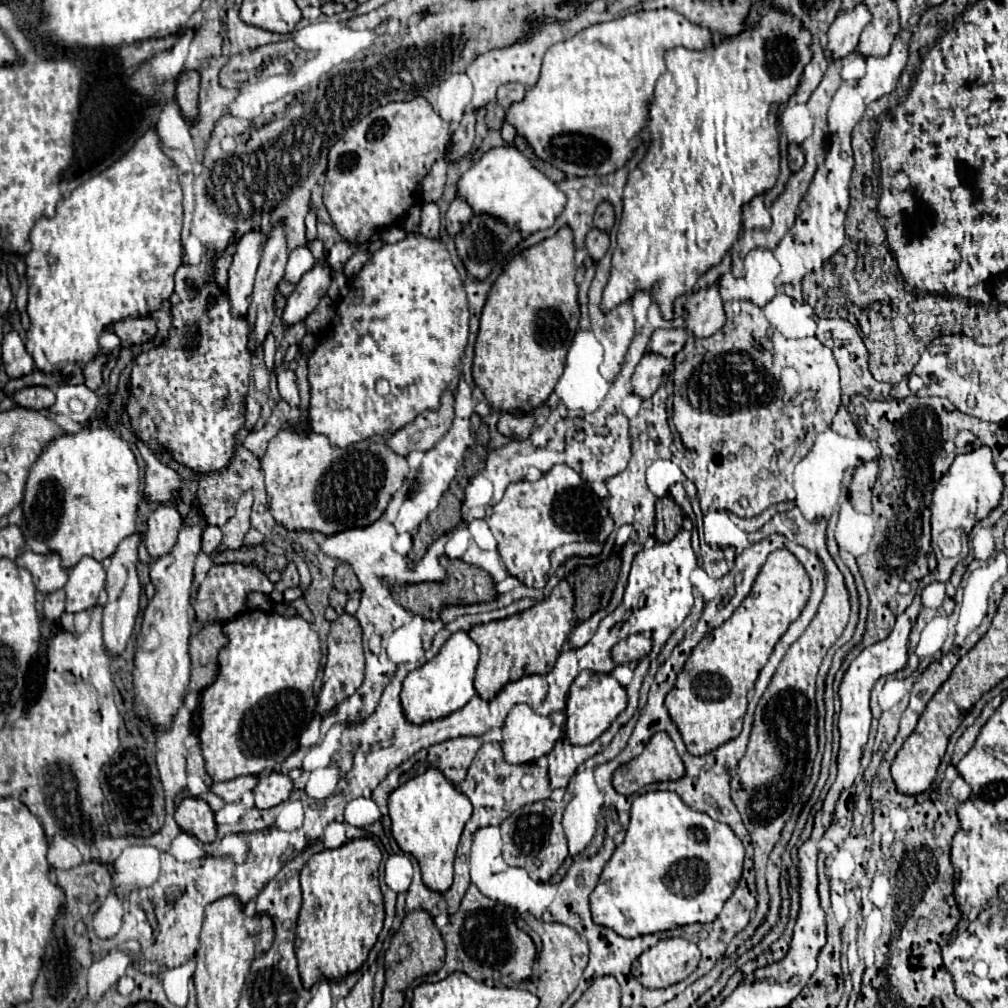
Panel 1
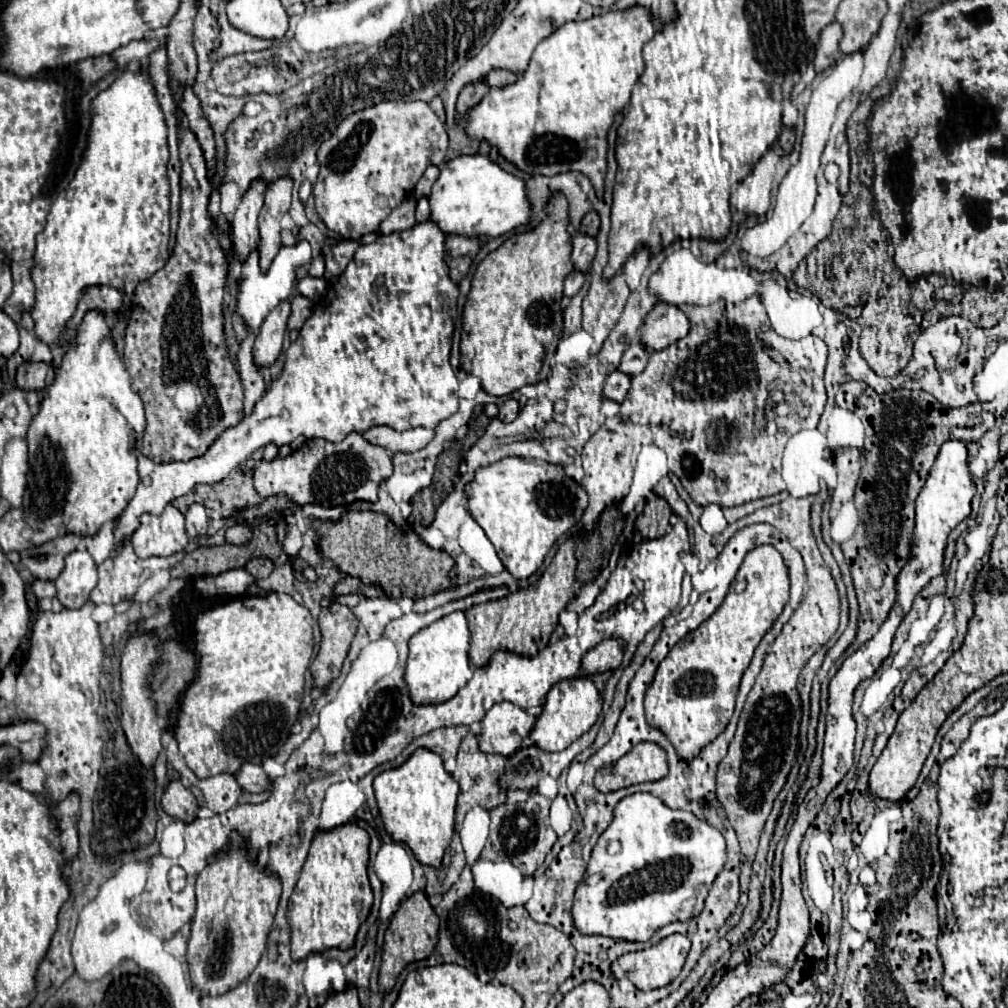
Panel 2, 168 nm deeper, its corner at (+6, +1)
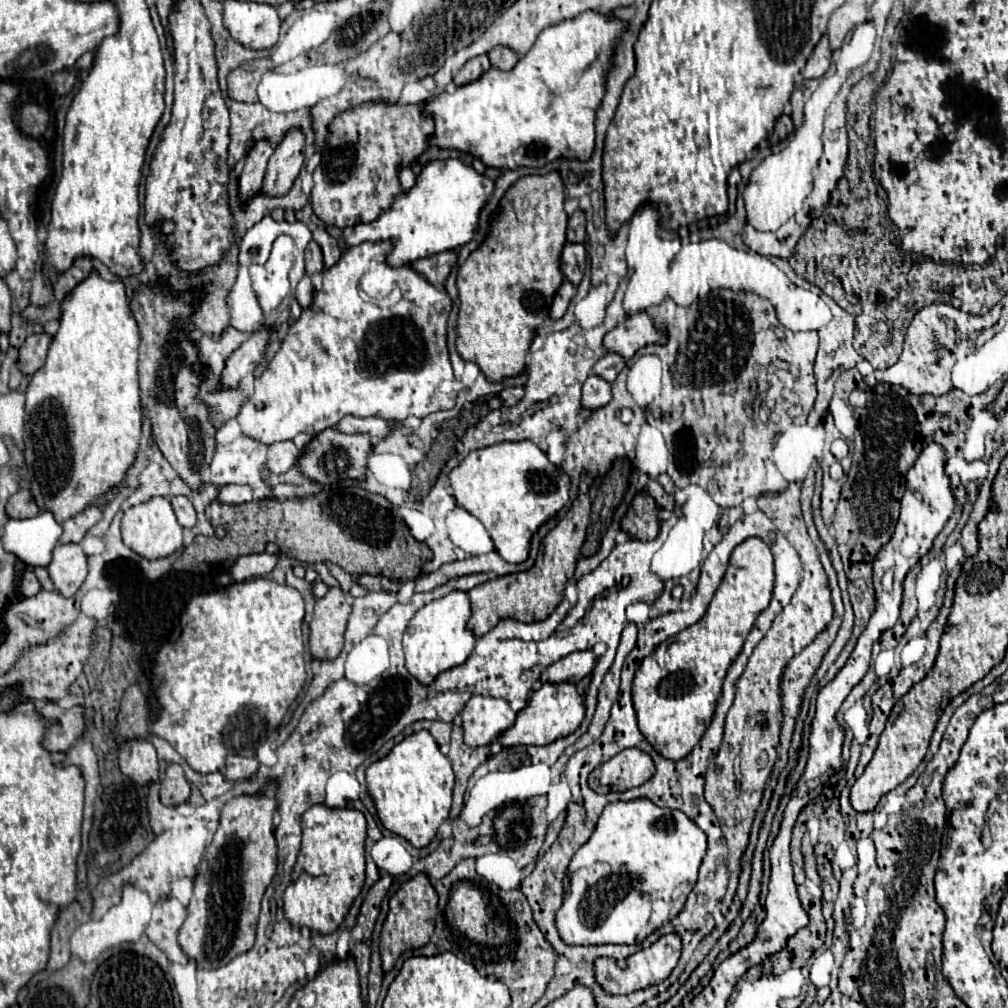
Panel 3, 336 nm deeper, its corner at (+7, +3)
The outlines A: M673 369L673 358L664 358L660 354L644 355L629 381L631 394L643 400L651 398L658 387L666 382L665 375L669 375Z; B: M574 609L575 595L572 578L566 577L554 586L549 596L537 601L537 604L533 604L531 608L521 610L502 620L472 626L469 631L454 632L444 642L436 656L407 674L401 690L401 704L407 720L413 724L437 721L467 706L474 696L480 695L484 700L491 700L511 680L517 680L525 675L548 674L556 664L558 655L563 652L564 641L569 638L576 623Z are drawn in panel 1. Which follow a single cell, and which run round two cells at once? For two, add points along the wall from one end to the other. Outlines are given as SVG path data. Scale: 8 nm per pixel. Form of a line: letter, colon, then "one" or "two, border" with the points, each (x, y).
A: one
B: two, border (468, 631), (467, 634), (478, 646), (478, 660), (473, 677), (473, 688), (477, 694)

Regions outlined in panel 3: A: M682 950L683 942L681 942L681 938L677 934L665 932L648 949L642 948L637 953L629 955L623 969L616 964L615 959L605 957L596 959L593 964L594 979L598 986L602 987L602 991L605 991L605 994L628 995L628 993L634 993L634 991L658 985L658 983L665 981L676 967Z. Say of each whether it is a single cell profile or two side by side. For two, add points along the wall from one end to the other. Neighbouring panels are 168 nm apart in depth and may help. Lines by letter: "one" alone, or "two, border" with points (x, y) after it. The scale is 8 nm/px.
A: one

